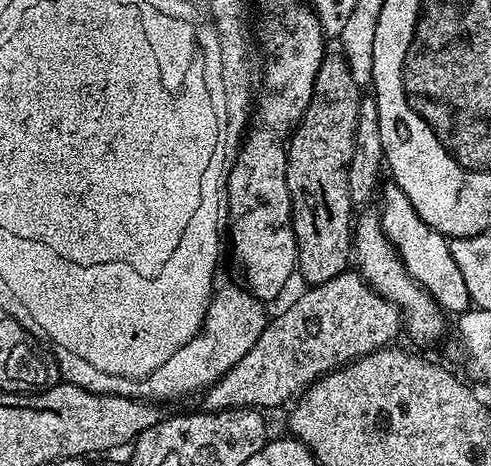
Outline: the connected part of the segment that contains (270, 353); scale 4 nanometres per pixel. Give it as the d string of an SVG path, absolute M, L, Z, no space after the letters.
M348 270L337 274L337 278L329 278L329 282L317 284L306 289L308 292L303 292L284 312L279 312L276 316L272 315L268 319L267 324L261 330L261 334L257 338L257 342L251 345L249 351L244 356L240 356L239 361L224 374L221 379L210 388L202 393L201 404L202 411L205 412L220 412L226 408L254 408L256 410L268 410L267 408L279 408L282 404L290 405L292 402L299 399L315 381L326 376L327 373L335 371L336 368L342 368L344 364L350 364L352 360L360 360L363 356L368 356L369 353L375 352L378 348L386 348L392 343L391 340L398 332L401 332L401 313L399 308L393 302L389 302L380 292L375 292L367 285L367 281L359 275L358 271Z

